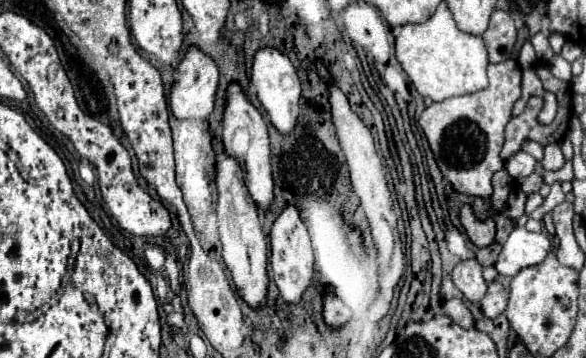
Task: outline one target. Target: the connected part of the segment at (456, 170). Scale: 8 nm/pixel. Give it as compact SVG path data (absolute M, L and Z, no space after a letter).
M512 59L488 65L488 89L432 103L418 118L444 179L448 179L458 193L482 199L490 197L490 179L504 168L500 149L504 143L504 127L512 117L514 103L520 99L520 77L520 65Z

